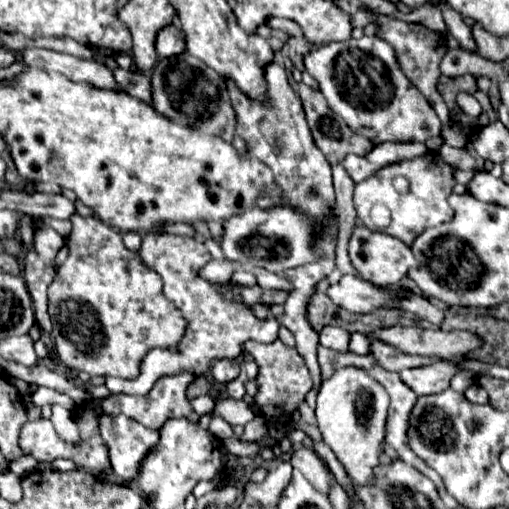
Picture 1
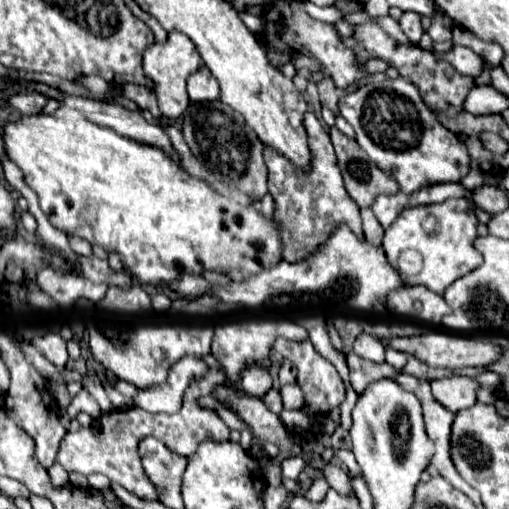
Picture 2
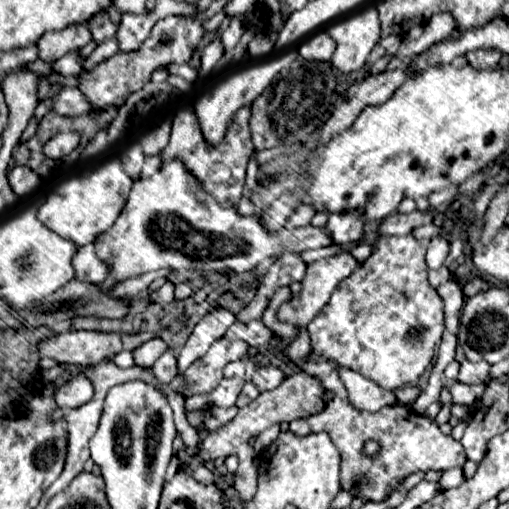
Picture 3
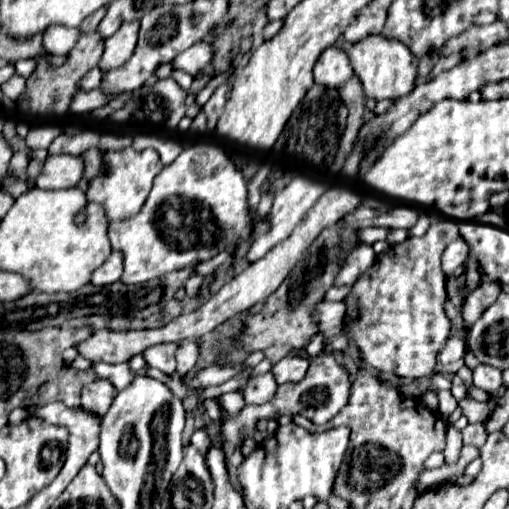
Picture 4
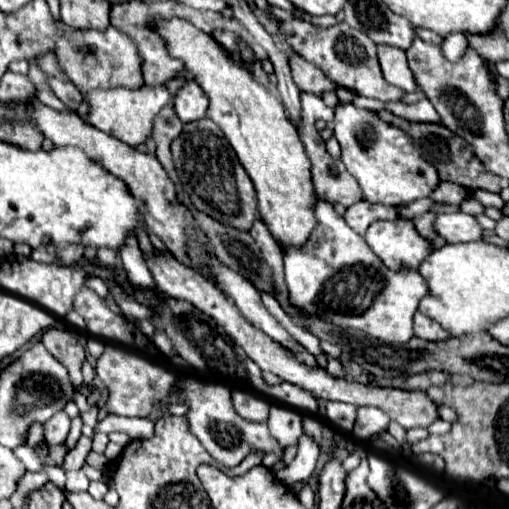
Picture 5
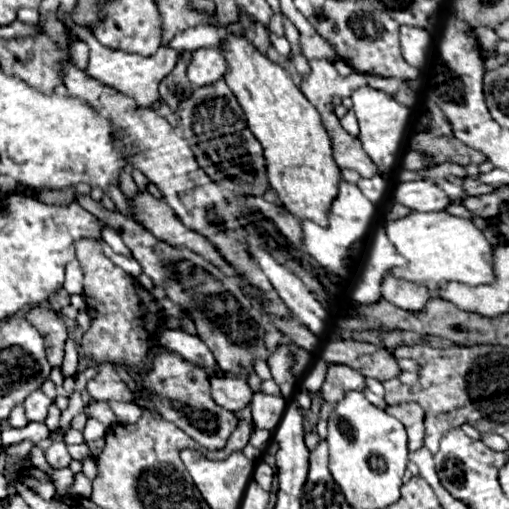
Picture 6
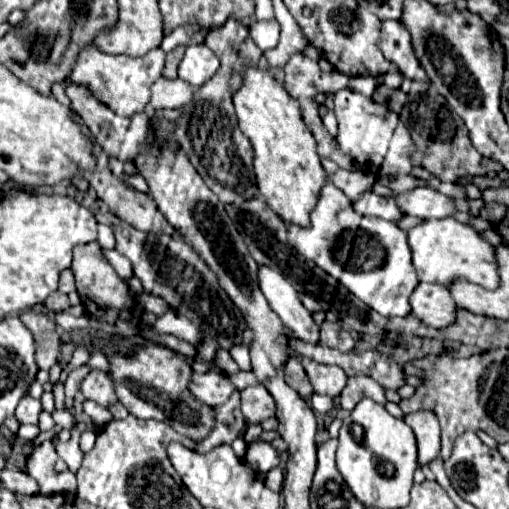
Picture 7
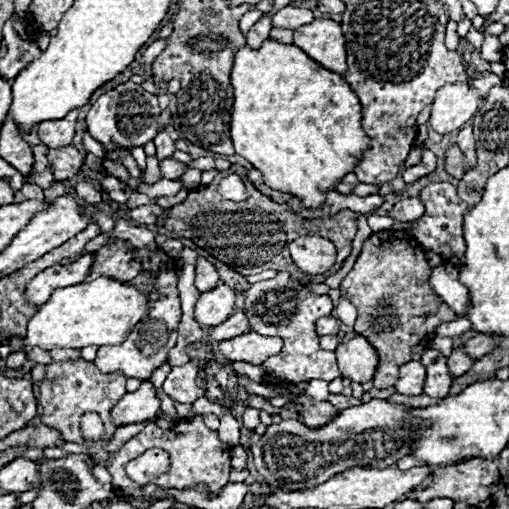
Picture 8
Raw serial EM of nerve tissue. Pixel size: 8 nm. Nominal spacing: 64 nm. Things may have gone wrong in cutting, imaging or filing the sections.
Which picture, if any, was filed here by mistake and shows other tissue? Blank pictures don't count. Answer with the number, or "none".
8

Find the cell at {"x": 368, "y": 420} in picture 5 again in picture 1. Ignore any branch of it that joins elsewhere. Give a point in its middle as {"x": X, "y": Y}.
{"x": 338, "y": 339}

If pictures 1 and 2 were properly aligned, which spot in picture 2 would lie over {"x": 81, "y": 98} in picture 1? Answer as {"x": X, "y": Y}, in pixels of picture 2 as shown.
{"x": 112, "y": 143}

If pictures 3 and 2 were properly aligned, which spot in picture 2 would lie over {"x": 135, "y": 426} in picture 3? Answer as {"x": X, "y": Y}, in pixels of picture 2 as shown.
{"x": 389, "y": 432}

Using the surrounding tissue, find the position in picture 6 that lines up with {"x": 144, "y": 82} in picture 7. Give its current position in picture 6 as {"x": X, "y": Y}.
{"x": 152, "y": 85}

